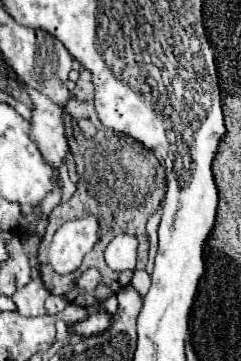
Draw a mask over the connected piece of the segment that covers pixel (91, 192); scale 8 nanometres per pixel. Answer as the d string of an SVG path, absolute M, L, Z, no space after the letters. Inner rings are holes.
M81 71L77 89L75 89L73 97L67 101L67 105L63 107L63 115L65 115L65 133L67 133L69 149L77 163L79 183L77 183L75 195L67 203L61 203L51 213L47 231L39 245L39 263L41 263L41 277L43 277L43 283L49 289L49 293L67 297L75 305L85 305L83 303L85 295L75 287L77 277L75 275L61 277L49 265L47 253L49 253L53 233L57 231L57 227L61 223L89 217L89 215L93 215L101 223L101 229L105 229L105 233L109 233L109 229L125 229L125 217L129 217L129 209L133 209L133 205L137 205L137 201L145 201L145 177L141 177L141 173L137 173L137 169L125 169L125 165L161 165L161 163L139 141L135 141L127 135L119 137L115 131L101 125L101 121L97 119L95 107L93 107L93 83L91 83L91 75L87 71ZM81 117L89 117L97 125L97 135L93 139L85 139L79 133L77 119L81 119Z

